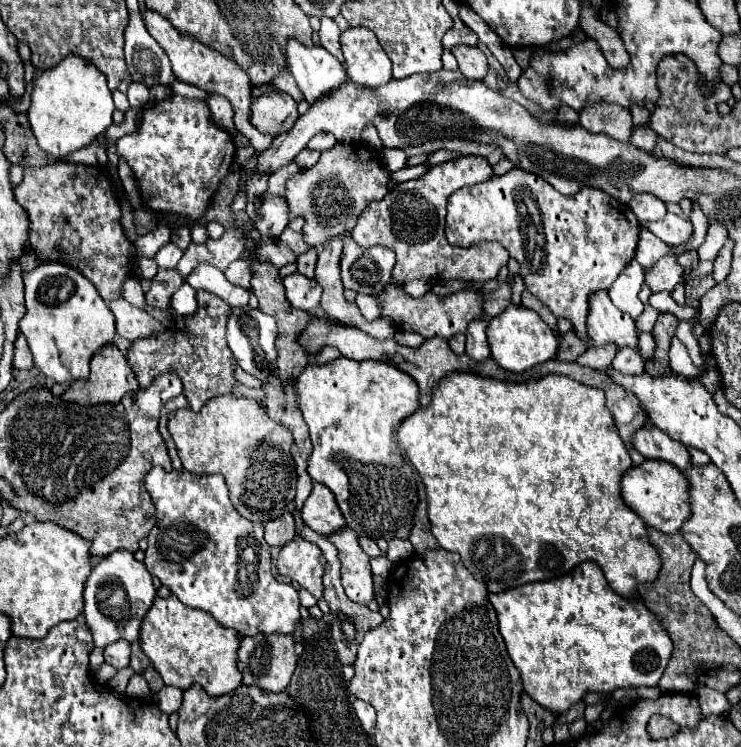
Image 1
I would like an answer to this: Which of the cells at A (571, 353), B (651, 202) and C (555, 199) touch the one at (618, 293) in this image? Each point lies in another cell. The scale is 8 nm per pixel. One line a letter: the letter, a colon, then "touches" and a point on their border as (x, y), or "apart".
A: apart
B: apart
C: touches (619, 274)

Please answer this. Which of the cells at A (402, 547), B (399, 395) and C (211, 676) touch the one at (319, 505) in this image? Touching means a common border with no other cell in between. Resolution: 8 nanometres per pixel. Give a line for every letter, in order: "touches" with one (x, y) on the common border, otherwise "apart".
A: apart
B: touches (334, 499)
C: apart

